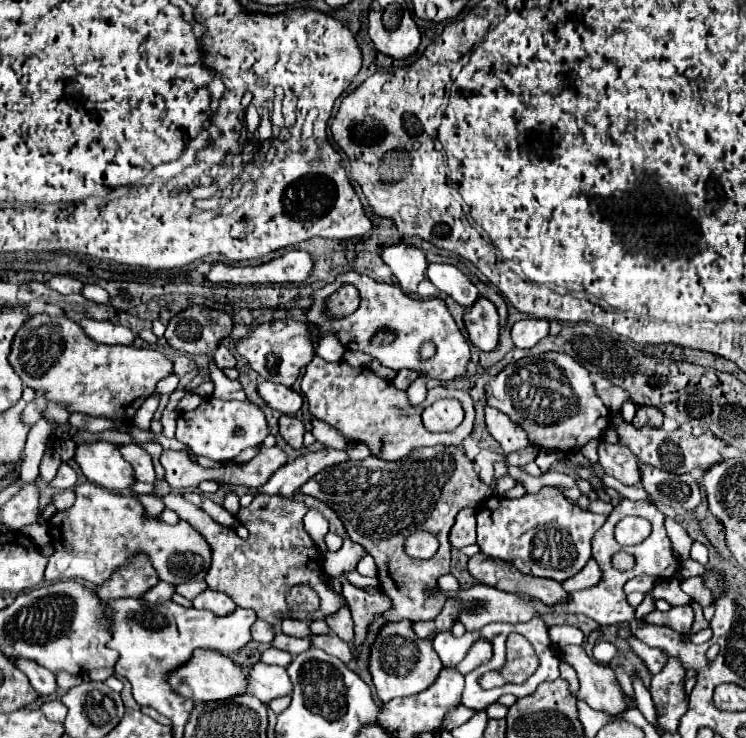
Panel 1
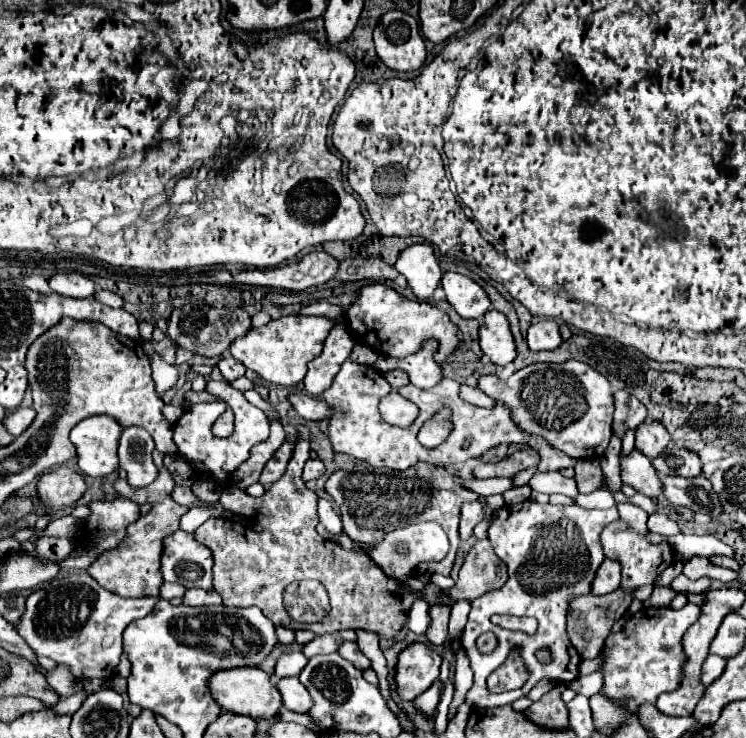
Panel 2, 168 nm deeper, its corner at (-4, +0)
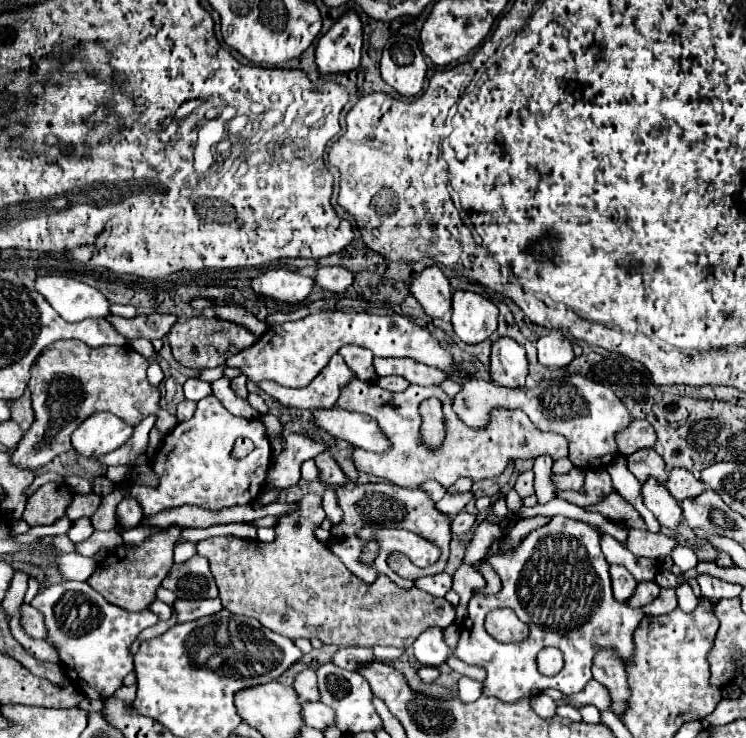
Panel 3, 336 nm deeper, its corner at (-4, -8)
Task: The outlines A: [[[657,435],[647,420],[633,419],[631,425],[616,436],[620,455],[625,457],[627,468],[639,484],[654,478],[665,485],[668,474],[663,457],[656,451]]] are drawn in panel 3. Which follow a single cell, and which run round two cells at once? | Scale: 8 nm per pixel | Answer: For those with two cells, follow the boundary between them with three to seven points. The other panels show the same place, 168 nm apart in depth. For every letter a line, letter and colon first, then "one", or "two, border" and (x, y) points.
A: two, border (655, 449), (643, 447), (625, 457)

